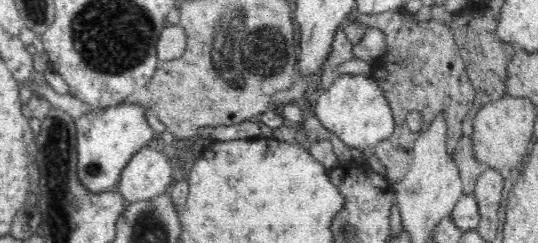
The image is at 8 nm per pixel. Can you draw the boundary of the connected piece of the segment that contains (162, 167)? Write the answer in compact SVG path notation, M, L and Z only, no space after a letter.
M144 146L123 168L115 190L129 203L152 199L168 192L172 182L172 164L160 146Z

